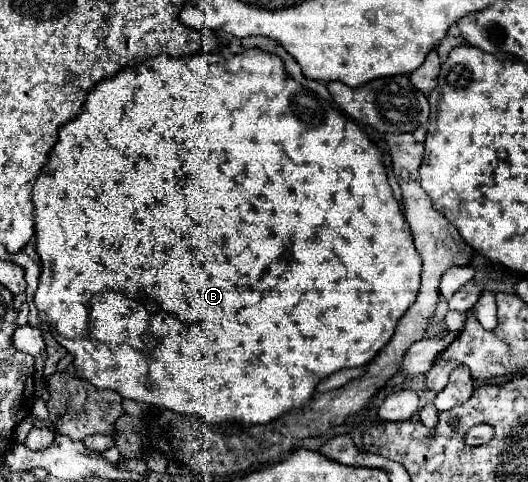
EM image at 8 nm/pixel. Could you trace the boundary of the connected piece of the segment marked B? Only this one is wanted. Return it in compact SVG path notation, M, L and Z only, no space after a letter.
M247 49L243 53L233 55L231 59L225 59L217 53L207 53L207 55L198 53L197 55L189 55L189 57L157 55L149 61L143 61L143 63L135 65L135 67L125 67L105 81L99 81L89 91L83 113L59 129L57 143L47 153L47 163L43 165L43 169L37 175L35 189L32 192L32 201L35 205L35 209L33 209L35 249L41 257L41 275L39 275L39 287L37 287L37 293L35 293L35 307L39 311L39 321L49 323L49 331L55 337L55 341L59 345L63 345L73 355L73 365L77 369L77 375L81 379L89 381L97 389L113 389L121 397L127 397L127 399L133 399L133 401L143 401L143 403L149 403L149 405L165 407L173 413L187 415L187 417L195 415L195 417L203 419L205 423L215 425L223 431L229 431L235 425L239 425L239 427L263 425L263 423L269 423L273 419L283 417L285 413L289 413L293 409L307 407L313 399L315 387L325 377L329 377L331 373L335 373L339 369L367 365L371 359L375 359L375 355L393 337L399 319L415 303L419 283L421 283L421 257L415 251L411 229L409 229L409 225L407 225L407 221L405 221L405 217L399 209L399 203L395 201L395 197L391 193L391 187L387 183L387 173L385 173L379 149L371 143L367 133L363 133L357 123L349 121L347 117L341 117L341 113L335 111L329 103L325 103L325 99L307 91L303 85L299 85L297 81L287 77L283 61L277 55L263 53L259 49Z

